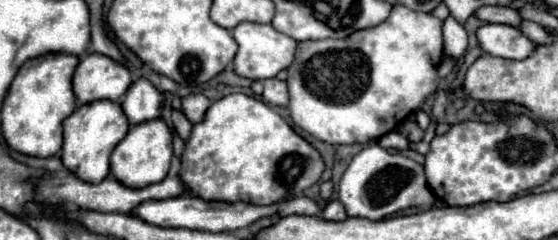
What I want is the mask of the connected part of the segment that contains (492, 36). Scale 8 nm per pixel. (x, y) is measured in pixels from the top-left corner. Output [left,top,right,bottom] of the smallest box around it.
[476,25,536,59]

